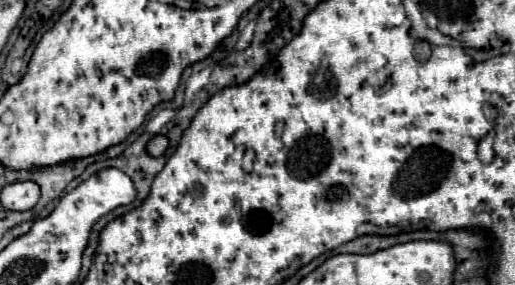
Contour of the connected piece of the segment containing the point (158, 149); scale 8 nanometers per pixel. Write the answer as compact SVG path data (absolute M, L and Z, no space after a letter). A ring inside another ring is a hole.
M157 135L147 144L148 152L153 157L163 155L168 148L169 141L163 135Z

